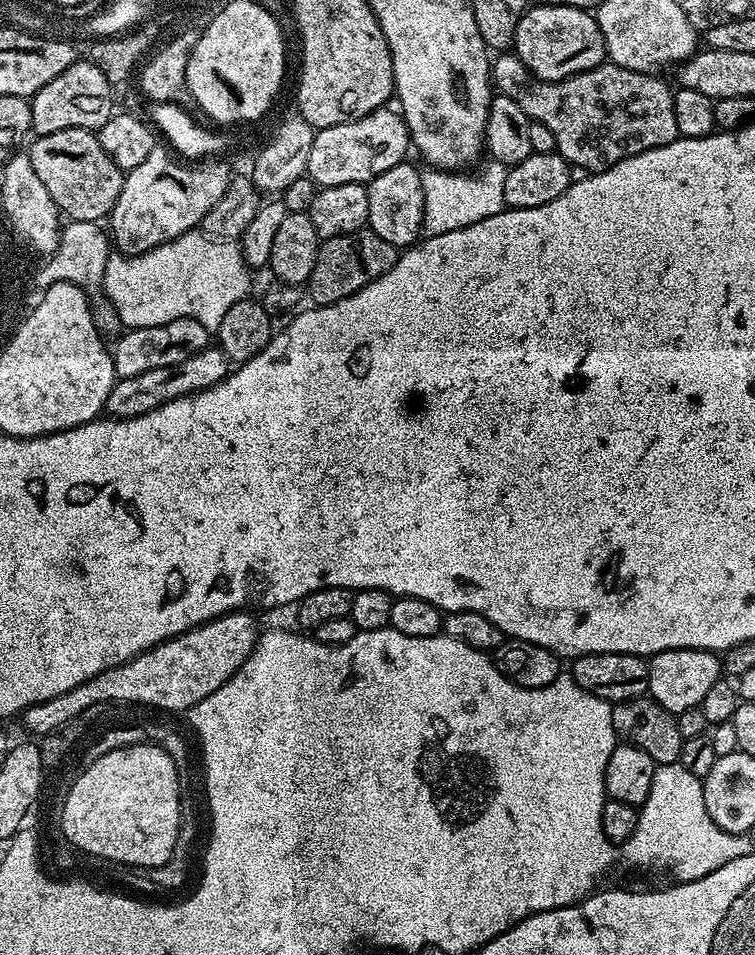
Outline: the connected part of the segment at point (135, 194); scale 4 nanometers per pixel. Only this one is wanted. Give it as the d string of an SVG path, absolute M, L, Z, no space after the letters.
M154 147L138 166L126 172L118 202L114 202L112 207L110 236L115 247L125 256L148 252L159 244L203 225L206 214L214 202L226 194L228 183L233 178L233 169L228 169L223 159L185 162L173 155L167 147L164 148Z

